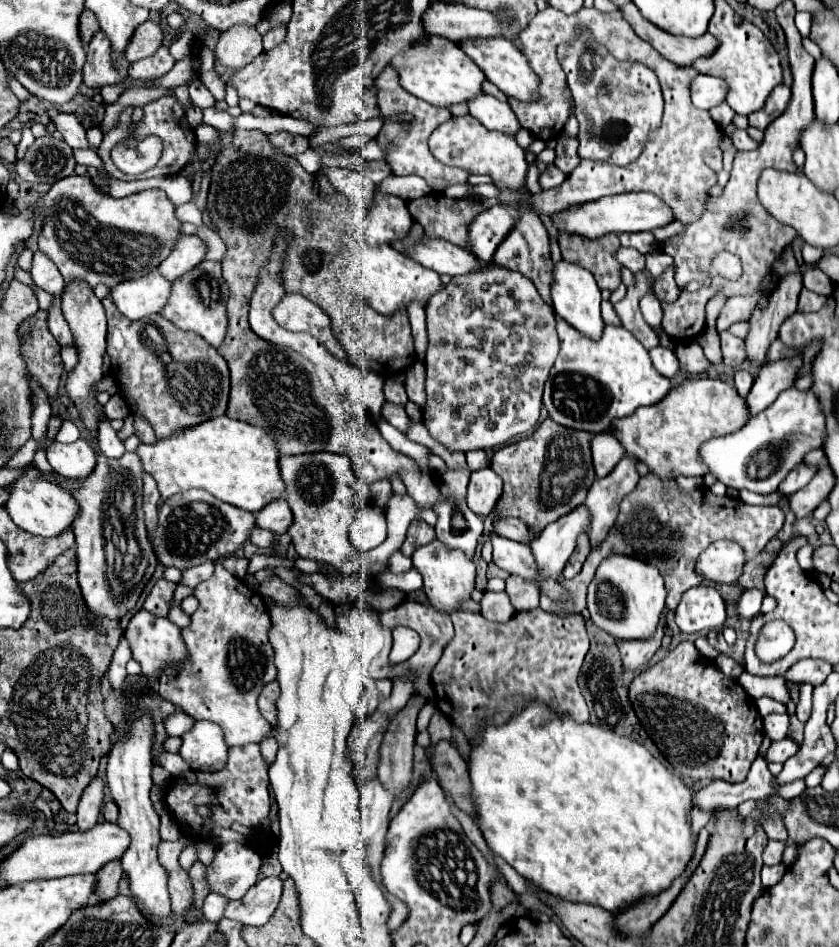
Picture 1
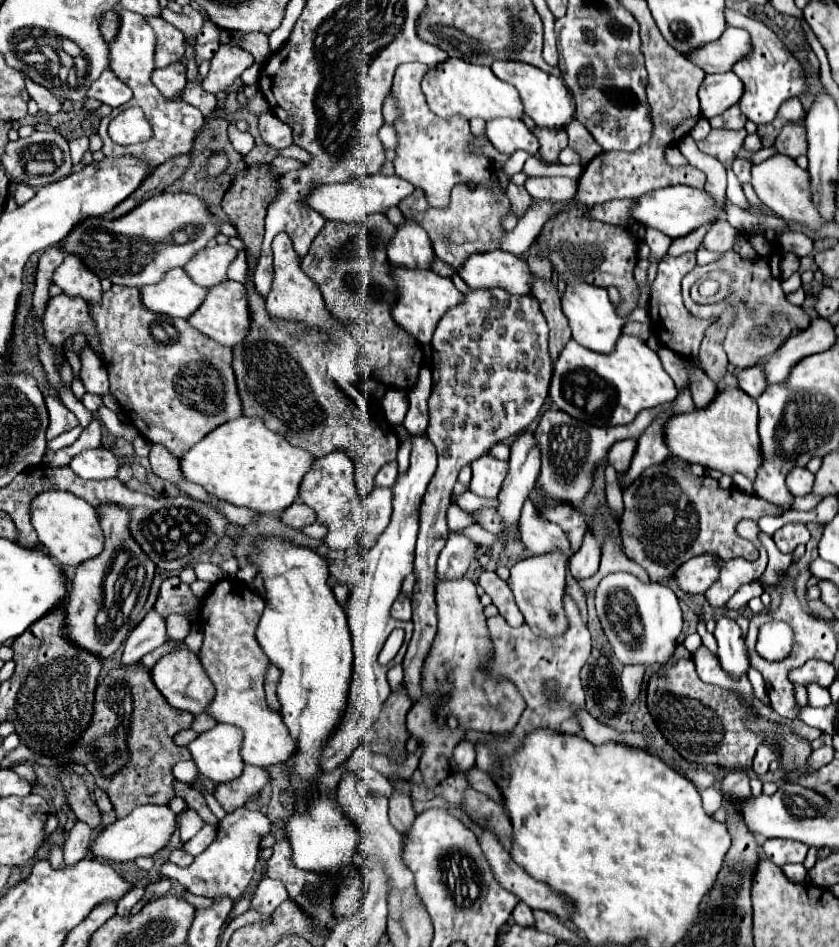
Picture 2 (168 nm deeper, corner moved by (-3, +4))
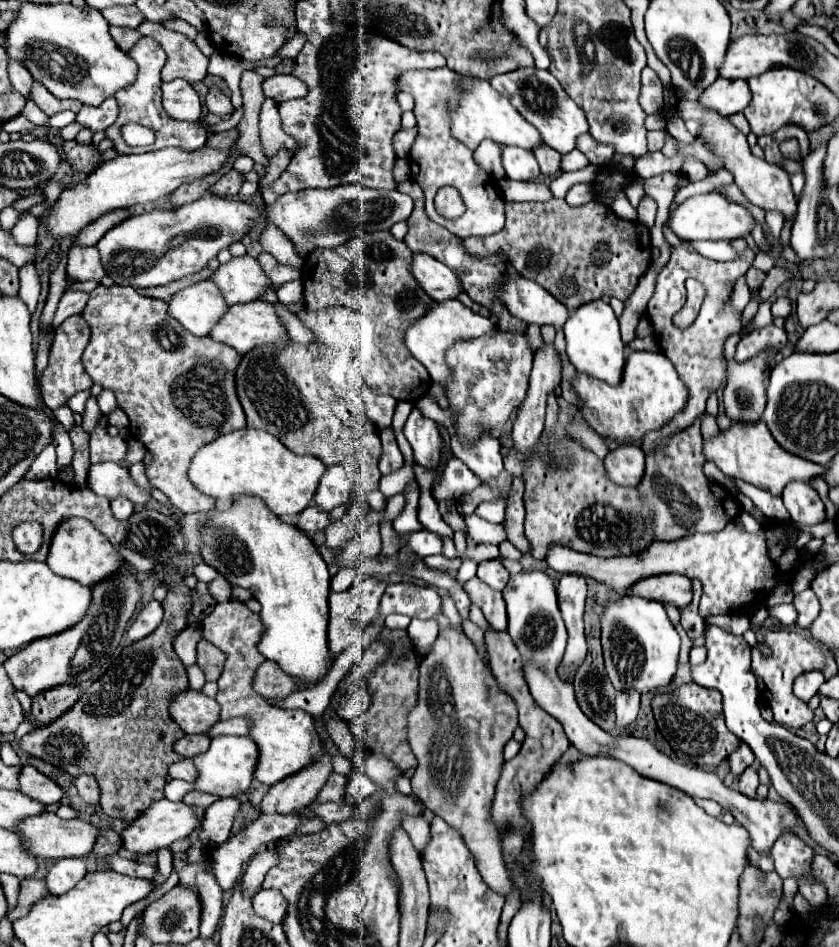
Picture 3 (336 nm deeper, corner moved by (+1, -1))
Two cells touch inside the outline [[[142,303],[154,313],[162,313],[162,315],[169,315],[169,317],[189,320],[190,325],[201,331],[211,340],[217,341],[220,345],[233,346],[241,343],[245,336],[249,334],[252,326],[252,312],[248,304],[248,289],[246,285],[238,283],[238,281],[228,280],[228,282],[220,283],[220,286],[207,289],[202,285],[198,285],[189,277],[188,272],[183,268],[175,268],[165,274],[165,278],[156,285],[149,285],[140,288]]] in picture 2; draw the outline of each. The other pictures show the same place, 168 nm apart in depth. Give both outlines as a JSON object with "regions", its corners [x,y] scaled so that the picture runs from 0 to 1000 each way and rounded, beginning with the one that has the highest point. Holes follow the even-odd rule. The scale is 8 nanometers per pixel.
{"regions":[[[[218,283],[197,289],[186,301],[167,304],[169,320],[184,331],[224,338],[241,324],[248,305],[236,301]]],[[[272,296],[272,298],[262,299],[262,302],[248,305],[248,312],[244,314],[241,324],[237,324],[224,338],[229,345],[247,354],[251,359],[278,367],[292,358],[300,344],[300,329],[298,329],[296,321],[293,301]]]]}

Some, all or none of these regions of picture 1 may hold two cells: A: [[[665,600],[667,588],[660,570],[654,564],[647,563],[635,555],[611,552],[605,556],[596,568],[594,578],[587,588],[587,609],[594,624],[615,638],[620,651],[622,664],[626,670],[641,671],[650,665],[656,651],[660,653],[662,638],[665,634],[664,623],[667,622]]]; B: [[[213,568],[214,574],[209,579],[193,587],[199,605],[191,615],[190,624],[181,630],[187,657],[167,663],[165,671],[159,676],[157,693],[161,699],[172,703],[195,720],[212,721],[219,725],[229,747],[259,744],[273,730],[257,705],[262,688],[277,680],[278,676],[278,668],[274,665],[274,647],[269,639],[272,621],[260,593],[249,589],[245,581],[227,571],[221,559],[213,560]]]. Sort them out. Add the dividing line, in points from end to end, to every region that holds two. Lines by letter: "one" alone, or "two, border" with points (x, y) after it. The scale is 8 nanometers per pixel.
A: two, border (665, 611), (660, 614), (652, 634), (631, 639), (615, 638)
B: one

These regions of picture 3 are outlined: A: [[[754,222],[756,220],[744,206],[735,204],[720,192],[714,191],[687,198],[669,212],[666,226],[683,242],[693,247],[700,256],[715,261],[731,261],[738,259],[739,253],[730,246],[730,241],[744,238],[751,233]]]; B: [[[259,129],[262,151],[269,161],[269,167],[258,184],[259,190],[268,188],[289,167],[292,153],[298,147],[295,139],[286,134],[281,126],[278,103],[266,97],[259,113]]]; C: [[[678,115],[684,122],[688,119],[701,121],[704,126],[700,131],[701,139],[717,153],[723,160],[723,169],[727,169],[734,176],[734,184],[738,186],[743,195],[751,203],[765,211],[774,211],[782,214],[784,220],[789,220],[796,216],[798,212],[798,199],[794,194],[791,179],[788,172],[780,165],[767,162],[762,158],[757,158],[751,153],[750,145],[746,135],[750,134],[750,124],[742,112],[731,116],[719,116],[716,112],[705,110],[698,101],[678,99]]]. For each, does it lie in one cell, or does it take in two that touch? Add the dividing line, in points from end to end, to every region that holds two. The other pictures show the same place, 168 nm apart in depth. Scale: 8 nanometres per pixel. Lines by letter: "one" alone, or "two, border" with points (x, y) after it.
A: two, border (729, 241), (724, 239), (696, 239), (690, 240), (687, 243)
B: two, border (291, 153), (285, 147), (281, 147), (274, 154), (265, 155)
C: two, border (726, 117), (728, 121), (745, 135)

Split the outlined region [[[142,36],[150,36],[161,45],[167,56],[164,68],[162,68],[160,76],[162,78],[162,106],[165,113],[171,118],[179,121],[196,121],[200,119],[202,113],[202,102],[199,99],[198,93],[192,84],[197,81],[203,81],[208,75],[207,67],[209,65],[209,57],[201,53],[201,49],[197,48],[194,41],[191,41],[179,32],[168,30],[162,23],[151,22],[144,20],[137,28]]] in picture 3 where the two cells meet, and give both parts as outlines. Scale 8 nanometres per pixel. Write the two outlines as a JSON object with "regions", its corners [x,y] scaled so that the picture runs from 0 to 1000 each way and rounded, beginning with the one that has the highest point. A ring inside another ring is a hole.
{"regions":[[[[172,21],[163,30],[169,38],[179,38],[192,48],[199,59],[191,80],[193,87],[217,83],[226,89],[242,86],[248,79],[249,60],[240,56],[231,43],[213,34],[200,32],[193,24]]],[[[217,83],[192,88],[197,119],[213,128],[234,128],[241,119],[241,108],[226,87]]]]}

